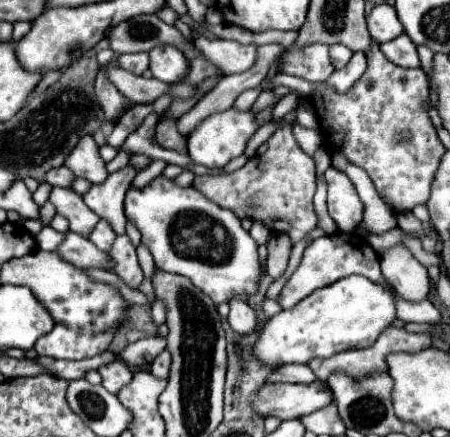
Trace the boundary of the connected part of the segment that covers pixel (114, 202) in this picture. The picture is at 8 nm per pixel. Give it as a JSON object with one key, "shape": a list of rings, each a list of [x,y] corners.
{"shape":[[[125,166],[113,174],[103,184],[91,186],[87,194],[83,194],[85,204],[103,220],[107,220],[117,234],[125,232],[125,208],[123,198],[127,192],[127,186],[131,186],[131,180],[139,174],[139,168]]]}

